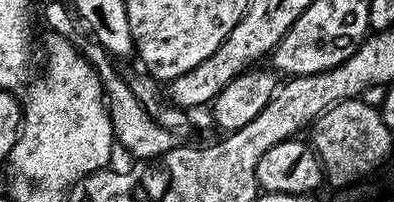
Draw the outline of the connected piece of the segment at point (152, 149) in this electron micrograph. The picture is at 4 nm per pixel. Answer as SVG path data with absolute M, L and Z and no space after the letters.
M89 38L77 40L76 46L82 55L94 67L94 72L98 74L98 80L102 82L104 98L110 108L110 120L114 126L114 138L117 146L122 147L133 158L138 161L146 161L151 157L161 156L163 153L175 146L176 139L168 132L163 131L161 125L156 120L150 119L144 106L136 99L132 89L129 88L125 78L118 79L118 71L113 67L111 56L96 42Z

